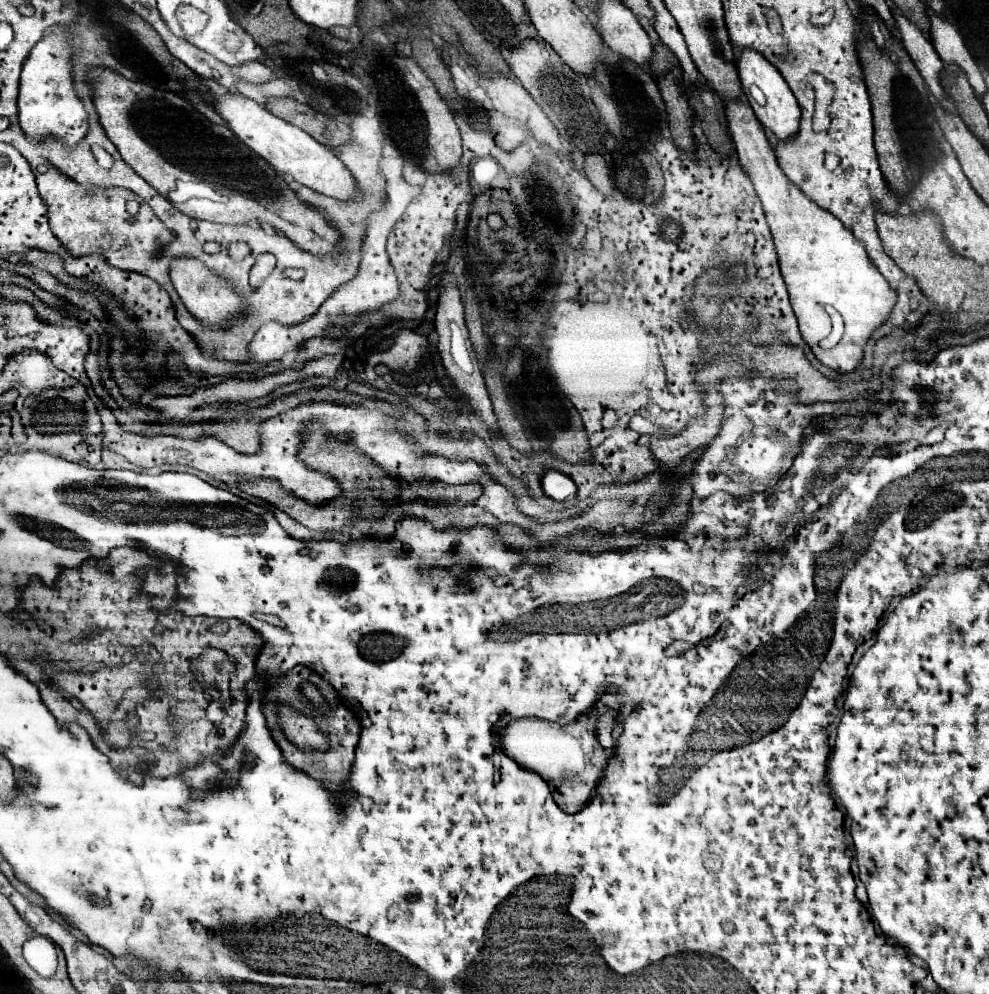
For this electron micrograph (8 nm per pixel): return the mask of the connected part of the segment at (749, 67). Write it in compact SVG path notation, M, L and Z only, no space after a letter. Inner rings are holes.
M748 48L742 50L742 54L740 54L740 58L738 58L736 64L738 64L740 82L742 82L742 92L746 94L748 102L750 102L752 110L756 112L758 120L762 122L762 126L768 128L768 130L770 130L776 138L780 138L780 140L784 140L784 138L788 138L788 136L794 136L796 130L798 130L798 120L800 120L800 106L798 106L796 98L794 98L792 90L790 90L788 84L784 82L784 78L778 74L778 70L776 70L762 54L758 54L756 50L748 50ZM750 84L756 84L756 86L764 92L764 96L766 96L766 104L764 104L764 106L758 104L758 102L748 94Z

